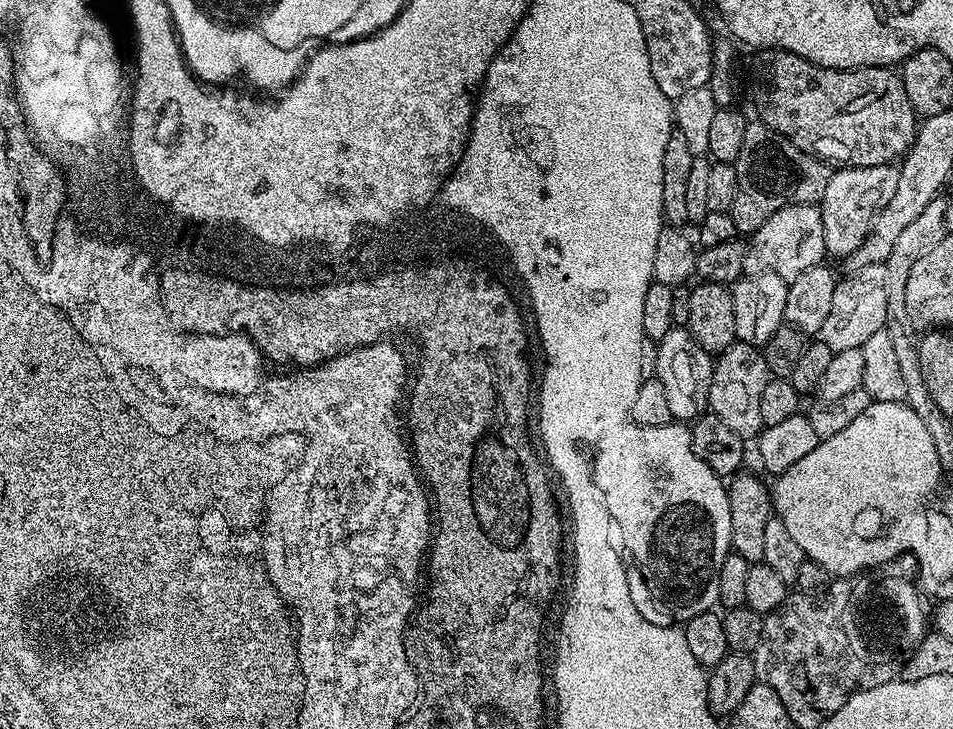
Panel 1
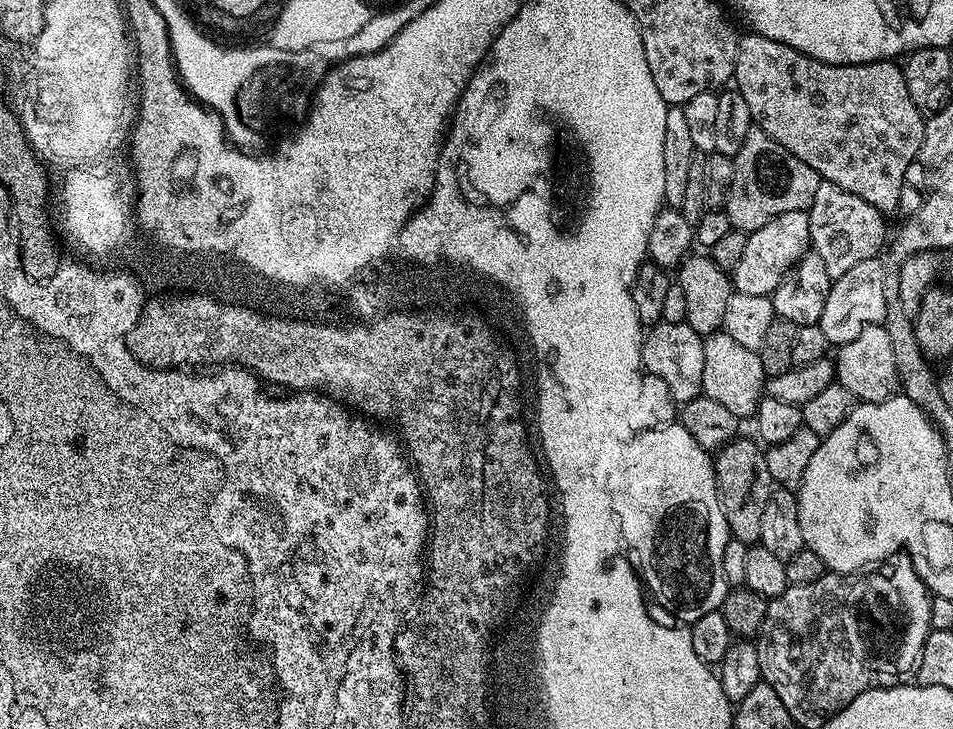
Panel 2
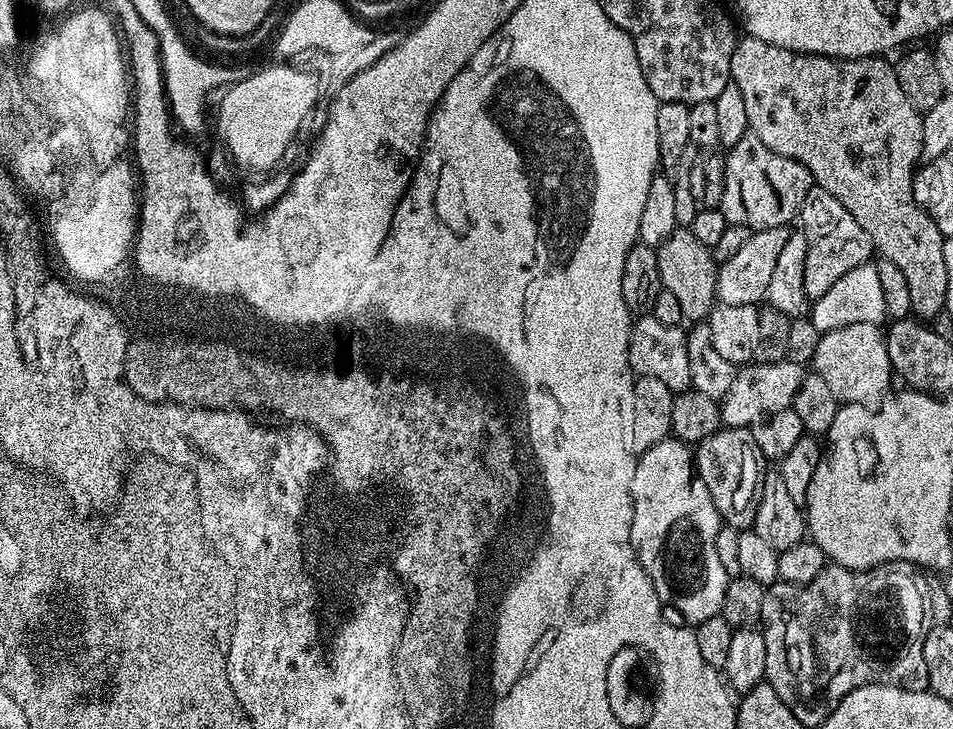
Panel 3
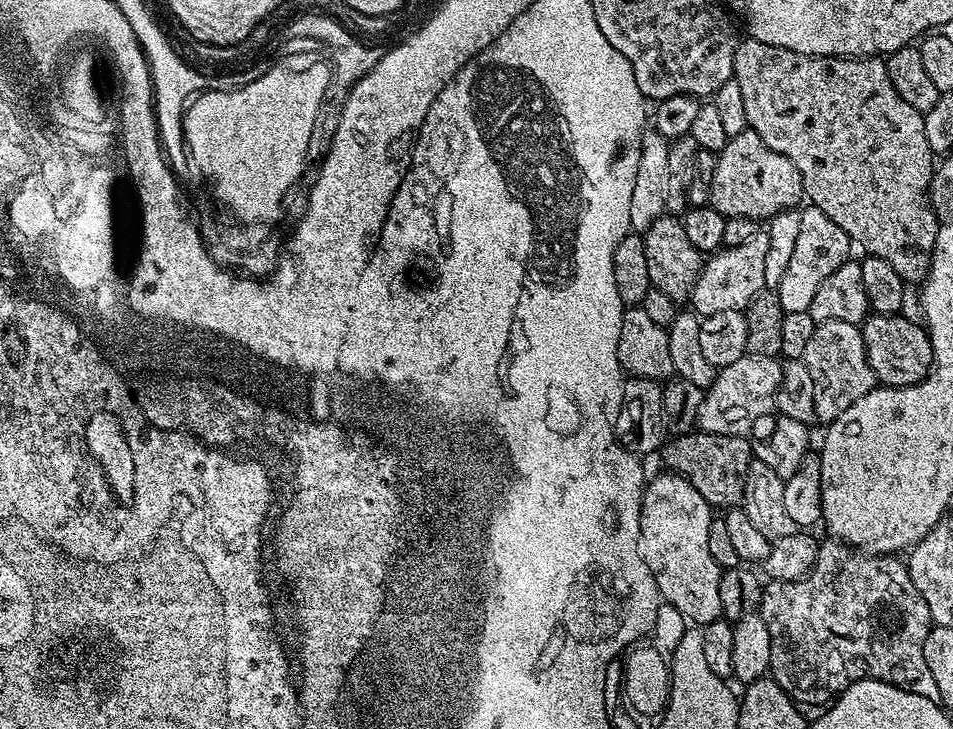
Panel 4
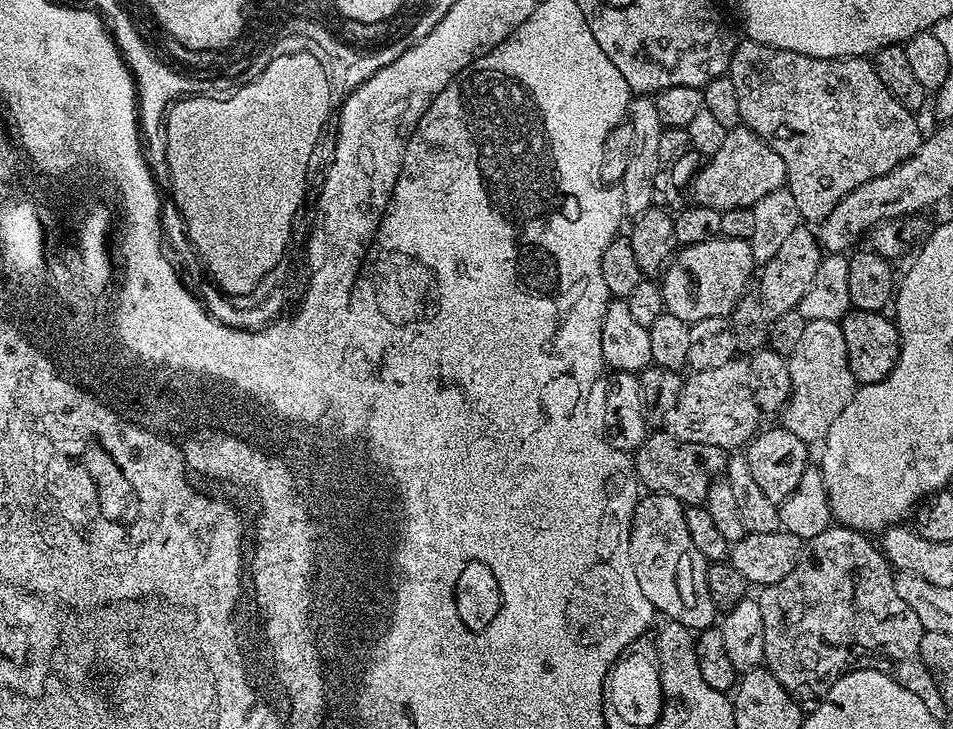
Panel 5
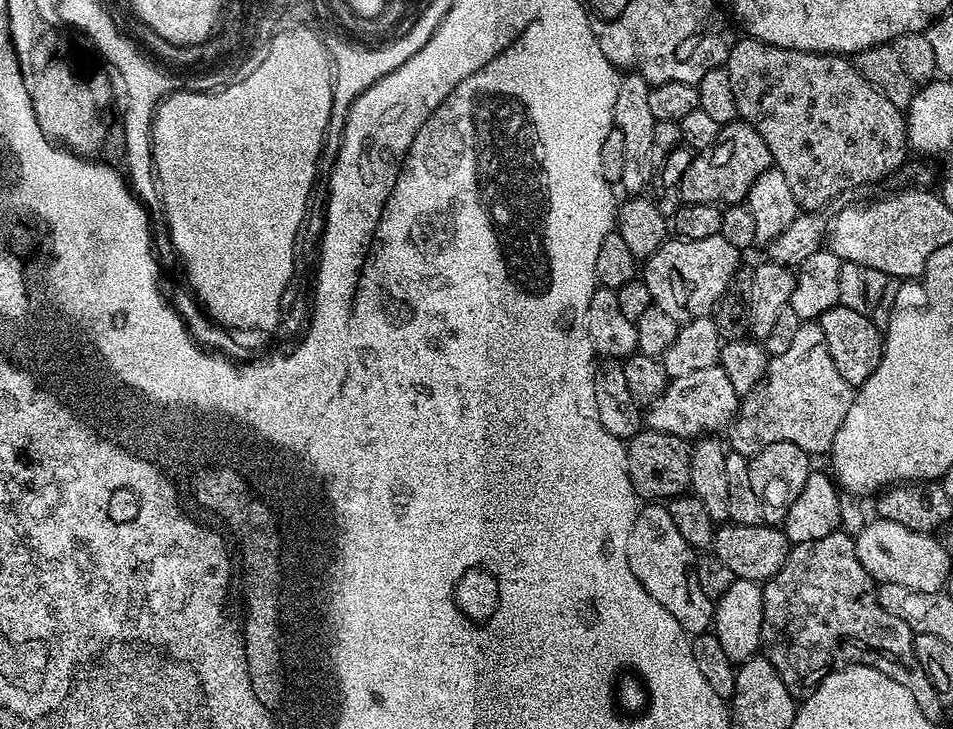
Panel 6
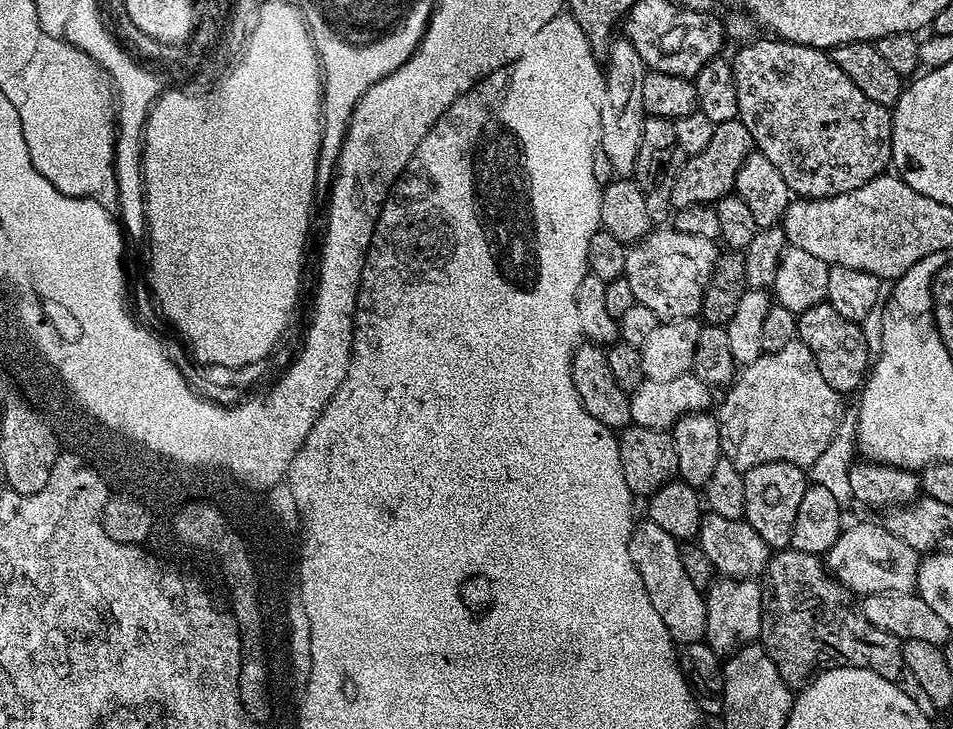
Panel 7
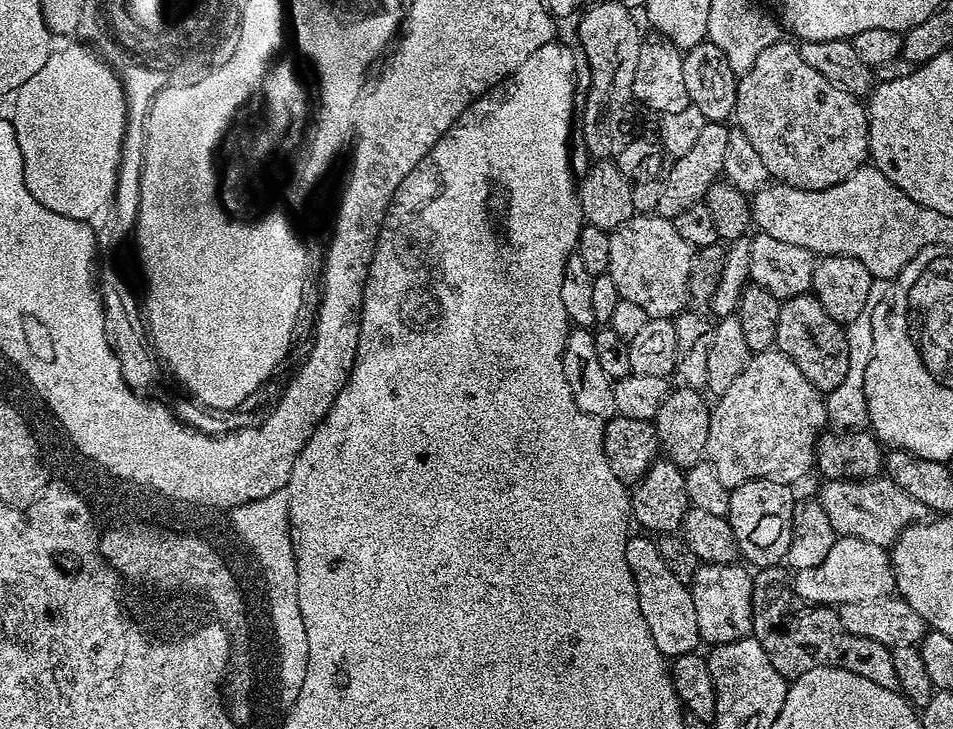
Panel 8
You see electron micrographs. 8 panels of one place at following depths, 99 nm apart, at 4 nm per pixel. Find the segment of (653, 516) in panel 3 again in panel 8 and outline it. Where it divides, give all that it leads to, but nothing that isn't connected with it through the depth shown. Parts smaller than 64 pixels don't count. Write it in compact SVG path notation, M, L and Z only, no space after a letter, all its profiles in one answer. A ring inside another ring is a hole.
M629 535L626 542L626 566L630 566L630 574L638 590L642 618L654 642L661 646L667 646L667 644L699 645L701 639L698 630L698 614L694 614L691 587L678 582L678 578L674 578L670 566L666 566L666 558L662 558L659 543L651 535L639 535Z

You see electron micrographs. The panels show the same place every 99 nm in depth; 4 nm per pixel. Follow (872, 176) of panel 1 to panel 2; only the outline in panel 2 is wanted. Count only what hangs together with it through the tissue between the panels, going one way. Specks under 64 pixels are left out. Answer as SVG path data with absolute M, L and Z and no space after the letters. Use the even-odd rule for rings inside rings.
M822 182L814 194L814 202L806 210L810 222L811 251L822 258L829 276L835 278L858 266L858 262L877 259L884 244L885 213L870 202L847 192L837 184Z

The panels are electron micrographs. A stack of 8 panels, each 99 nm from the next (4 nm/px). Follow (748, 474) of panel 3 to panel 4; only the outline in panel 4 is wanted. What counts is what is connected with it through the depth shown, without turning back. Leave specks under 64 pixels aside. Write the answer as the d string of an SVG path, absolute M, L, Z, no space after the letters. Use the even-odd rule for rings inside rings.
M693 430L684 436L672 436L659 449L658 456L664 459L669 473L689 480L694 490L698 490L698 494L717 509L724 510L743 501L748 467L754 458L748 436L719 436Z

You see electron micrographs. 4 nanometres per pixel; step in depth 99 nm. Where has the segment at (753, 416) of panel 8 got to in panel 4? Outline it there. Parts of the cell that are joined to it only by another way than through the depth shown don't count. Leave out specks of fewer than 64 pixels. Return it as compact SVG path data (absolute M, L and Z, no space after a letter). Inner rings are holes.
M819 322L810 337L802 357L804 365L814 378L814 410L816 420L831 422L849 408L858 398L877 387L878 381L866 358L866 346L860 328L850 322Z

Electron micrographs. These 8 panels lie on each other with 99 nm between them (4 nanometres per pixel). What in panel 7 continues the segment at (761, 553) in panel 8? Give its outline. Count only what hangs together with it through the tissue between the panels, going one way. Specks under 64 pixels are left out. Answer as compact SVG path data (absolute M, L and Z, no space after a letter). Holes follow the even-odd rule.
M766 462L744 472L746 506L743 519L758 532L772 550L783 550L792 543L794 514L802 502L806 487L805 469L790 462Z

